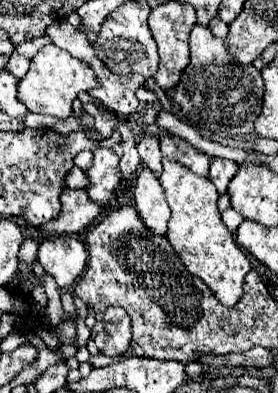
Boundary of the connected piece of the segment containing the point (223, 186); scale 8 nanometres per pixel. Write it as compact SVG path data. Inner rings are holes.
M214 157L212 165L210 165L210 179L214 181L218 193L226 193L228 183L232 181L232 177L238 171L238 163L232 159L222 159L222 157Z

